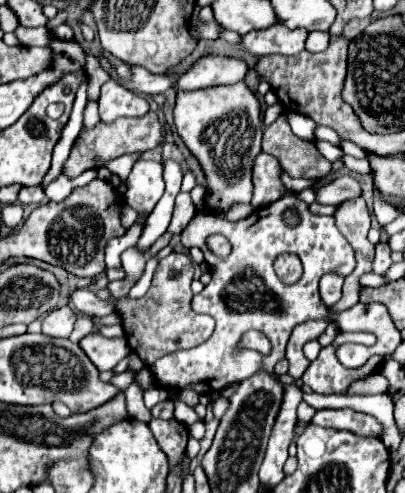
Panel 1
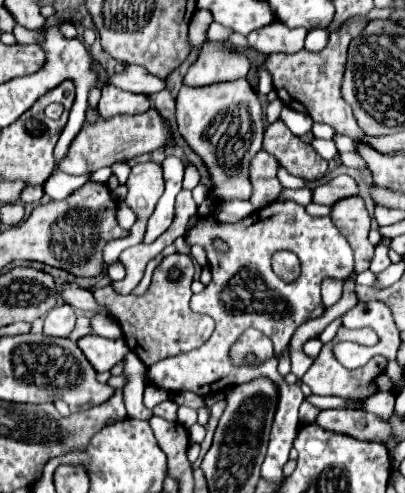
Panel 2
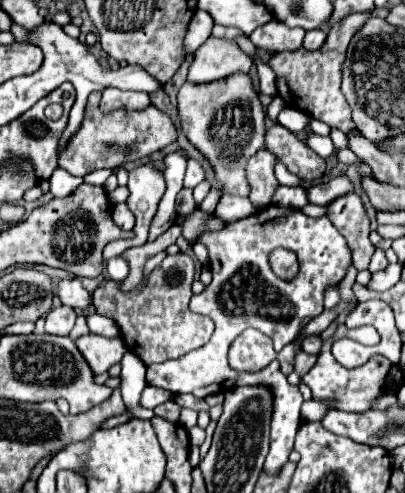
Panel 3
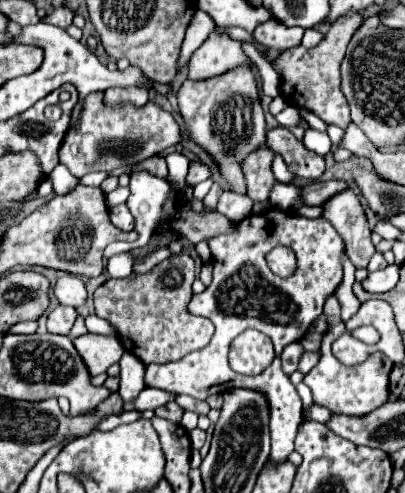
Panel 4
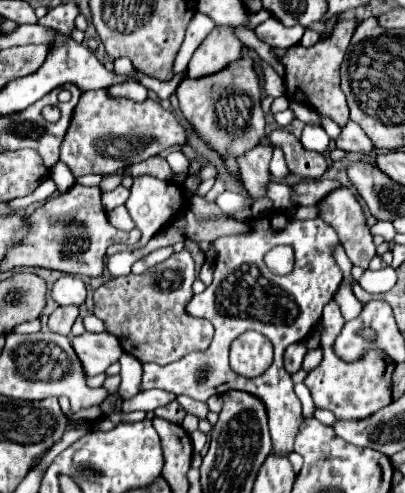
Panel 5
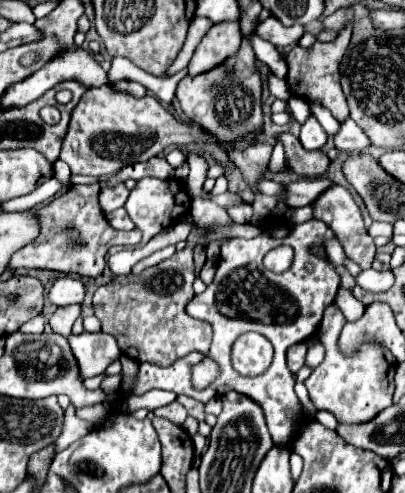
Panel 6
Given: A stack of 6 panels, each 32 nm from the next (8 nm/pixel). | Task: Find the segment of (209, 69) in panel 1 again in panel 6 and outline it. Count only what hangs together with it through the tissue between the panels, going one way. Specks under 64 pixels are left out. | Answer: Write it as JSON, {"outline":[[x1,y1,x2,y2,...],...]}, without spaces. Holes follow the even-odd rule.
{"outline":[[238,22,214,24,206,32,206,36,200,40,200,44,188,64,188,74,196,76,196,74,206,72,208,68,214,68,216,64,224,62,228,56,236,54,240,40,242,40,242,34,240,34]]}

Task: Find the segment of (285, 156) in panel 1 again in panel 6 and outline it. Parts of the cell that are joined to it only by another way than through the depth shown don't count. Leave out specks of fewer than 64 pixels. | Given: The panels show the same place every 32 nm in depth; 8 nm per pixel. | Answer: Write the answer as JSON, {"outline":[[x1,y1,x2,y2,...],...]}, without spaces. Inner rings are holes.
{"outline":[[284,132,278,136,284,142,286,158,290,160,290,168,302,178,316,178,326,172,330,166,330,158,324,152,308,152,302,148,299,138]]}

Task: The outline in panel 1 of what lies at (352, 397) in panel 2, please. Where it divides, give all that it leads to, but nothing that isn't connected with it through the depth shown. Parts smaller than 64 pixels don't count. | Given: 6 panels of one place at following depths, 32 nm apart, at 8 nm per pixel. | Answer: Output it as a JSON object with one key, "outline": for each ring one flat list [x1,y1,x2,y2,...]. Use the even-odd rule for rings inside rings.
{"outline":[[338,332,334,342,320,350,318,358,308,366,308,370,300,378,306,386,312,388,312,392,316,392,316,394,346,394,348,386,354,380,366,378,382,368,382,364,384,364,382,356,370,358,362,368,356,368,356,370,344,368,336,358,336,348,344,342,356,342,356,332]]}

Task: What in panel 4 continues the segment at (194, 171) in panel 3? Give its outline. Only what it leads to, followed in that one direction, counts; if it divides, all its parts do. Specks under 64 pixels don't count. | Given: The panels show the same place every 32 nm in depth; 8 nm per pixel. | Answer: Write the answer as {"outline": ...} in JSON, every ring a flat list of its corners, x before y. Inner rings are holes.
{"outline":[[191,161,186,176,186,184,189,187,194,187,196,184,207,180,210,177,210,169,197,161]]}

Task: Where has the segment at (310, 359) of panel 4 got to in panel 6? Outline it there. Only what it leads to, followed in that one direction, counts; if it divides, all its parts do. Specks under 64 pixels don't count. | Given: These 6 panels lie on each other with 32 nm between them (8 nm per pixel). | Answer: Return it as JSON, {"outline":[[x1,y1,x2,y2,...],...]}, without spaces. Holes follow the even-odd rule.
{"outline":[[317,340,314,345,308,348,305,364,315,368,325,357,325,349,320,340]]}

